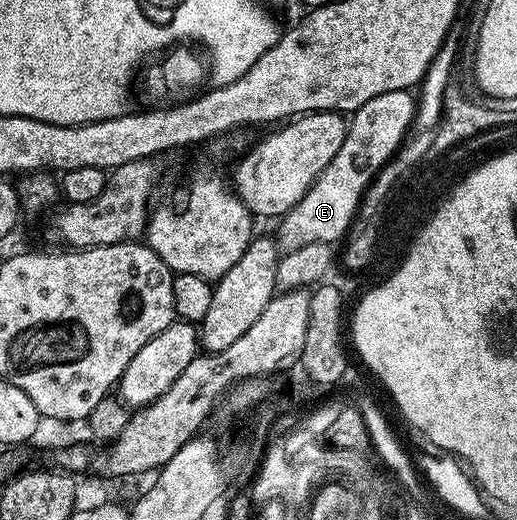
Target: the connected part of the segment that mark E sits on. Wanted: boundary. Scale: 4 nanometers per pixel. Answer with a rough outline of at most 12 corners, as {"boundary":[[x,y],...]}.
{"boundary":[[393,90],[350,117],[333,162],[278,221],[283,252],[334,245],[408,135]]}

